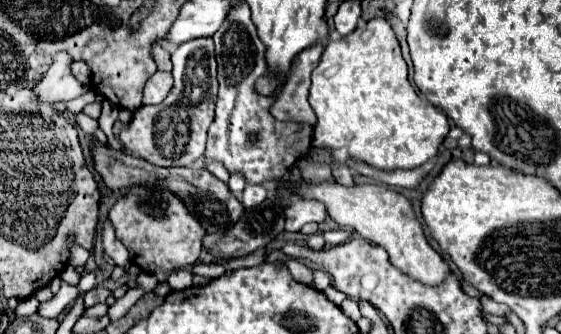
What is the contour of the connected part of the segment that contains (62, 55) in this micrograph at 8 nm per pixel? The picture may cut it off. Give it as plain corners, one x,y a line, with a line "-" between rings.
59,52
49,68
49,72
43,76
43,80
33,88
39,102
43,104
57,104
65,100
73,100
87,92
85,84
79,84
75,76
71,74
73,58
67,52

